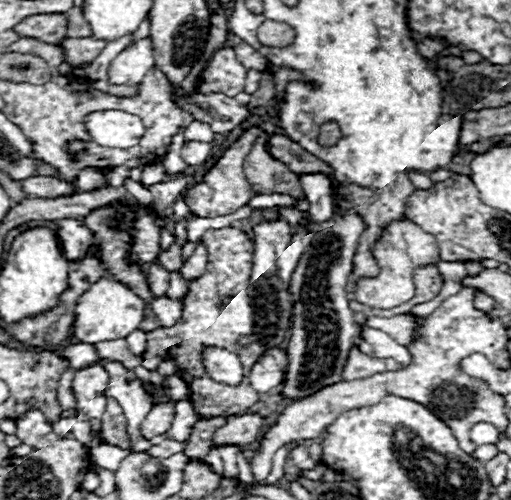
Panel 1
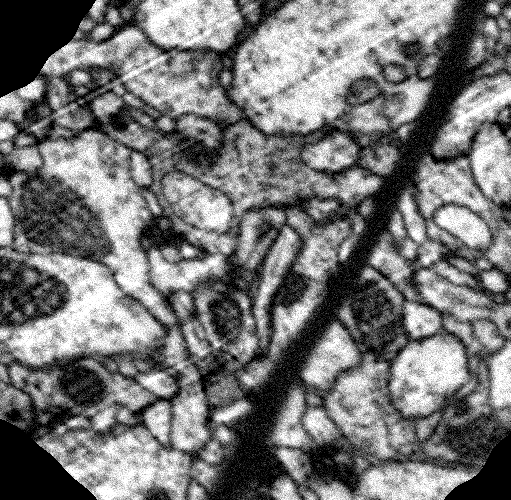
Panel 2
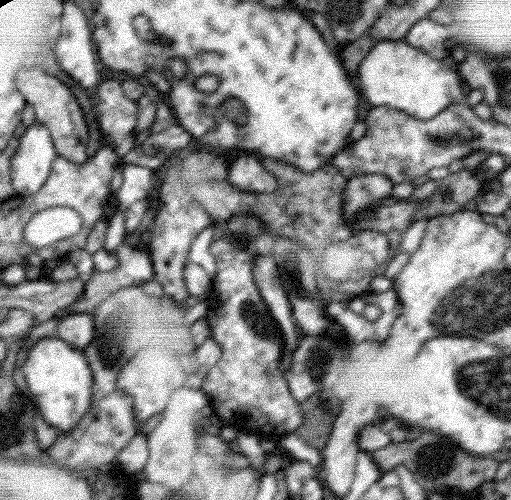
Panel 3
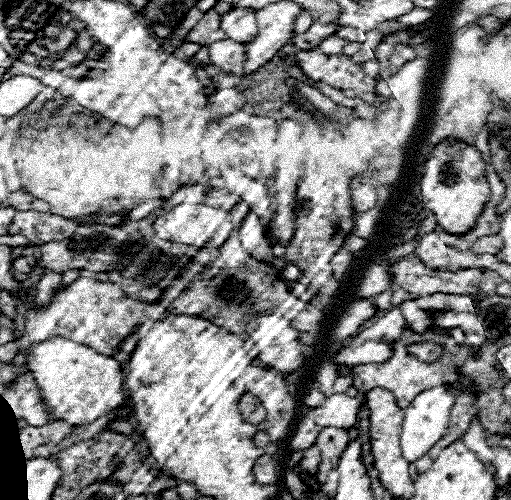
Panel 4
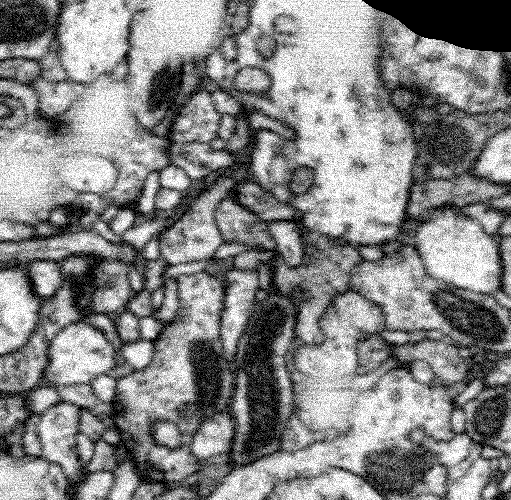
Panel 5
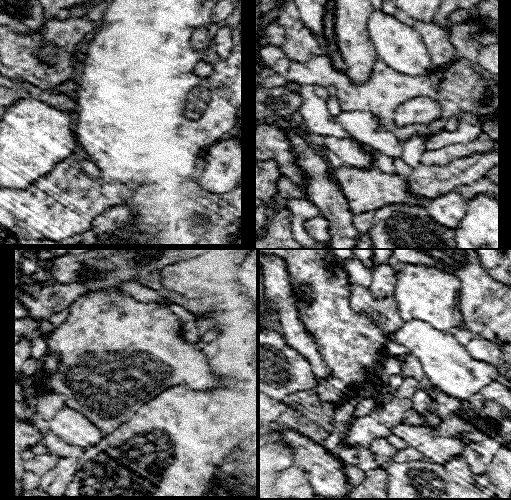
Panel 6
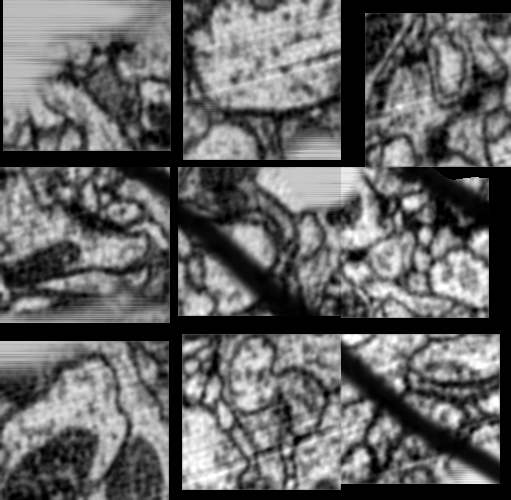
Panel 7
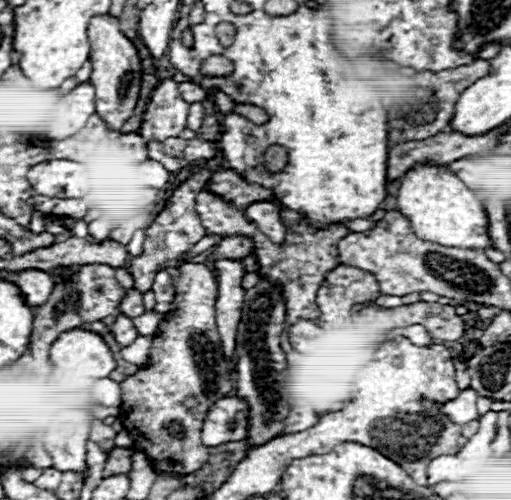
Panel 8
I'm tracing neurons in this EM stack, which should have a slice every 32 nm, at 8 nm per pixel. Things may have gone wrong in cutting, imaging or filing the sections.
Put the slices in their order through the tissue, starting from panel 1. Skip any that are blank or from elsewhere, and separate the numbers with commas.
1, 5, 8, 7, 3, 2, 6, 4

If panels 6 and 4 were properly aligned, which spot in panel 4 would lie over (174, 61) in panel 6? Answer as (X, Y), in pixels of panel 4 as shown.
(236, 452)

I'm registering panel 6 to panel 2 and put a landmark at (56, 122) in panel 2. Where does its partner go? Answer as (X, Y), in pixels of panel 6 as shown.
(45, 316)

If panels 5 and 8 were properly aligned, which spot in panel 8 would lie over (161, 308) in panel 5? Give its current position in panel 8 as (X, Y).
(154, 305)

